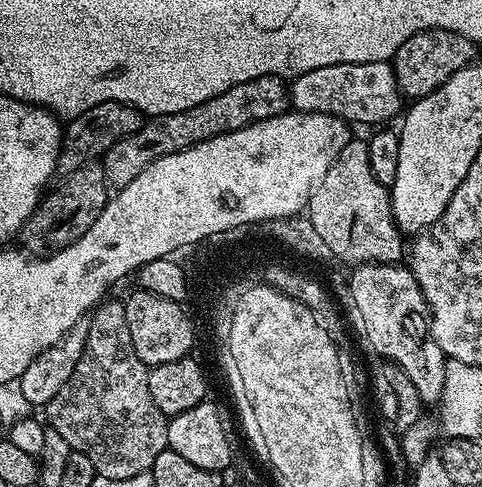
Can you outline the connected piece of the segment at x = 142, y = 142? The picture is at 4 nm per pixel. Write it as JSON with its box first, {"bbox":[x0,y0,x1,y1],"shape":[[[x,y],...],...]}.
{"bbox":[102,76,290,190],"shape":[[[263,76],[250,78],[250,82],[242,82],[239,86],[230,86],[226,94],[218,94],[218,98],[210,98],[210,102],[198,102],[198,106],[190,106],[190,110],[178,110],[178,114],[162,114],[145,119],[144,124],[130,138],[122,138],[102,157],[104,177],[113,189],[119,190],[130,186],[150,162],[162,158],[166,154],[184,152],[203,140],[212,136],[226,134],[234,130],[242,130],[242,126],[250,126],[254,122],[262,122],[266,118],[274,118],[278,114],[289,111],[290,88],[279,76]]]}

